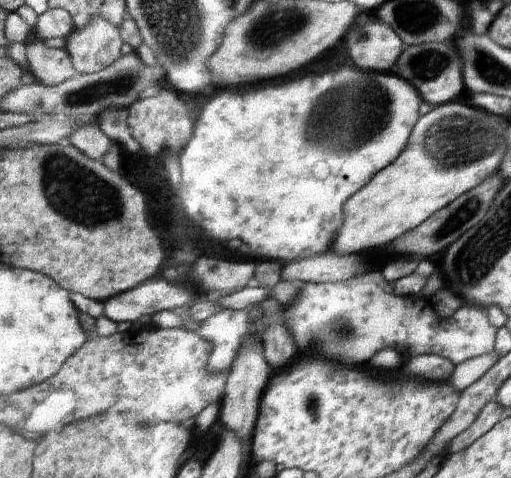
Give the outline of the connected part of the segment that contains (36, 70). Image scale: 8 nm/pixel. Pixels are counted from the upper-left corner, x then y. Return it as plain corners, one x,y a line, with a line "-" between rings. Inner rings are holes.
39,39
25,47
28,70
37,83
55,86
75,74
74,66
65,48
48,47

